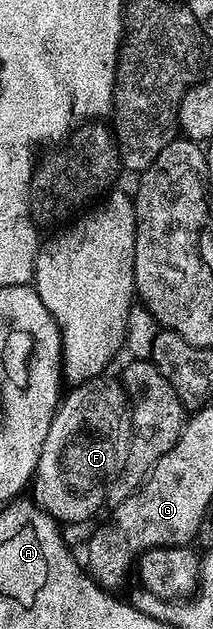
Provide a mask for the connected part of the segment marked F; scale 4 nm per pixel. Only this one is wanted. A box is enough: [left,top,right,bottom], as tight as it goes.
[33,378,131,525]

